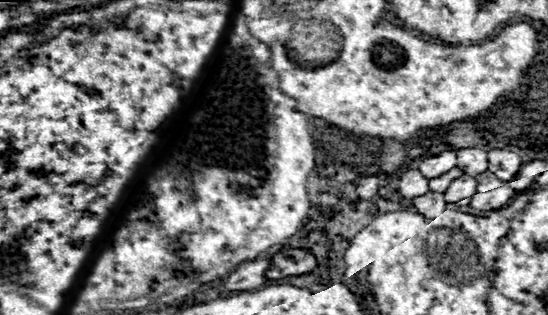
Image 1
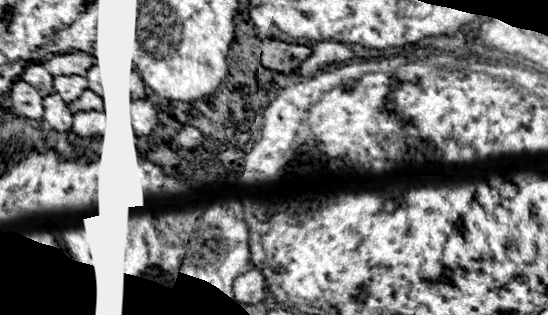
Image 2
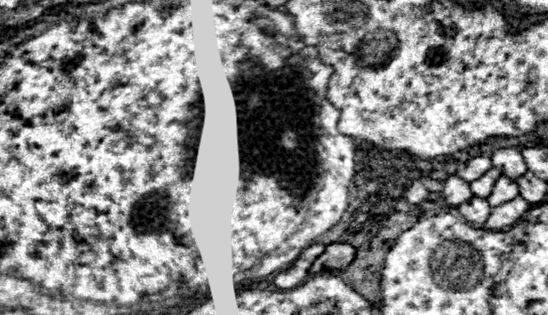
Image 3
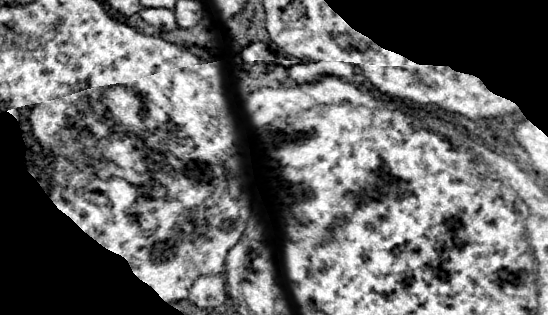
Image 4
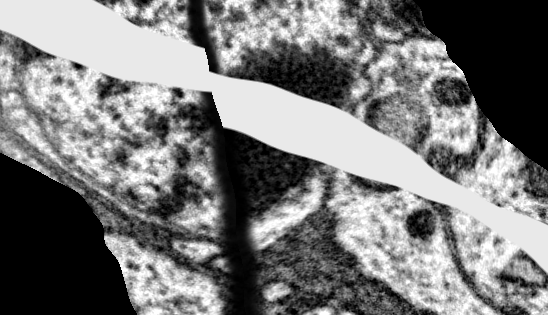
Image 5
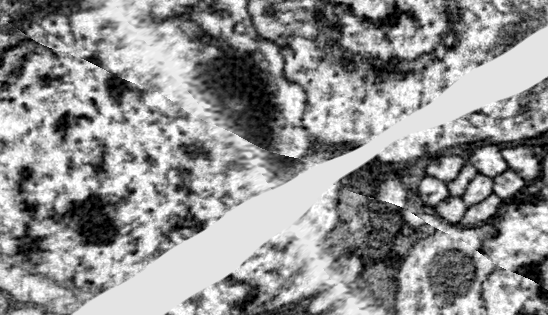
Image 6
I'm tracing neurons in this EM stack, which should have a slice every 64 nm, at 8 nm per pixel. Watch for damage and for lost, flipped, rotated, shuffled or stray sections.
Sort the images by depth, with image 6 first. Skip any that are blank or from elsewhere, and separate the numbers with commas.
6, 4, 3, 2, 1, 5

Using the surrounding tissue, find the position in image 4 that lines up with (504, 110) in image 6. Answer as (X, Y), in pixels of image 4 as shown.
(76, 25)

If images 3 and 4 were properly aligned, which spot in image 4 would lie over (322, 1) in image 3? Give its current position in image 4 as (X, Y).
(194, 251)

